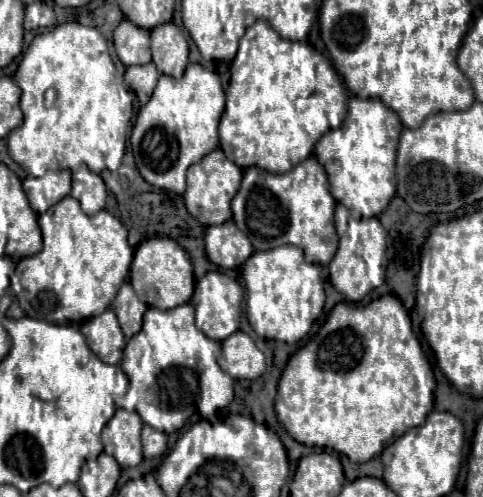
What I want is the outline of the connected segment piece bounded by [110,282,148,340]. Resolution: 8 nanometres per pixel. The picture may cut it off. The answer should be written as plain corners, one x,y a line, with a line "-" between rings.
124,282
114,298
114,302
110,304
110,310
116,312
120,328
128,338
132,338
136,332
140,332
142,328
142,314
146,312
146,304
144,300
140,300
132,288
130,282

